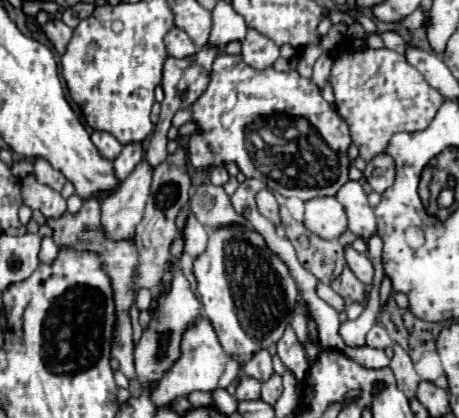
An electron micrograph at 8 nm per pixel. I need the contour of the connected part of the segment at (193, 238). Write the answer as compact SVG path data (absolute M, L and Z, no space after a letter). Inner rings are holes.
M190 214L188 222L186 222L186 230L184 230L184 238L186 238L186 252L192 258L198 258L204 250L206 250L206 242L208 242L208 232L206 228Z

